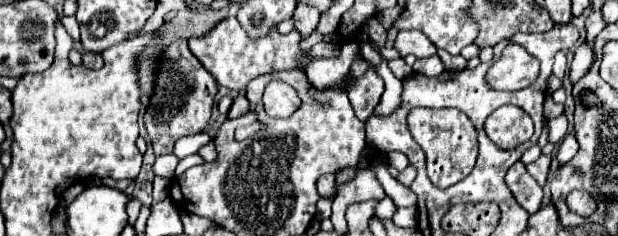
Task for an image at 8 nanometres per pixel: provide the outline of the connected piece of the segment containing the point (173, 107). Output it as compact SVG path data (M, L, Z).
M177 40L161 52L155 68L155 92L143 116L155 156L171 154L177 138L199 134L205 130L211 118L215 94L217 94L215 80L189 50L187 40Z

